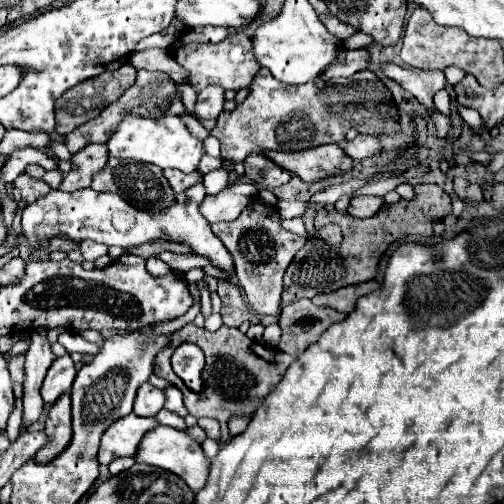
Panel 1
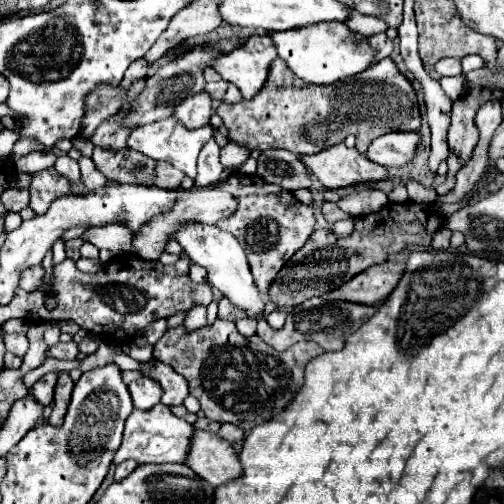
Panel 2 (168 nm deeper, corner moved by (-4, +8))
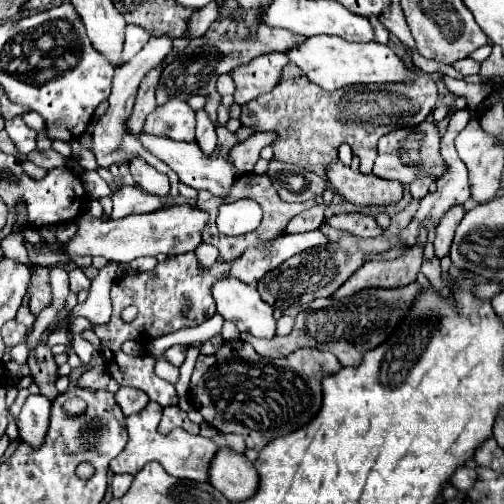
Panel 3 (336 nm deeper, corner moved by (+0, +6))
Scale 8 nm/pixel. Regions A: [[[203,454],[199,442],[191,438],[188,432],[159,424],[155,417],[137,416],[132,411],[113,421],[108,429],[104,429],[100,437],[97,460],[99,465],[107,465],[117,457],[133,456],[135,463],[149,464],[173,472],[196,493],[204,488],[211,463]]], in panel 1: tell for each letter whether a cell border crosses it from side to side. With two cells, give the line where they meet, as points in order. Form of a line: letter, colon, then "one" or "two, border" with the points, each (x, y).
A: two, border (159, 425), (149, 429), (139, 439), (134, 456)

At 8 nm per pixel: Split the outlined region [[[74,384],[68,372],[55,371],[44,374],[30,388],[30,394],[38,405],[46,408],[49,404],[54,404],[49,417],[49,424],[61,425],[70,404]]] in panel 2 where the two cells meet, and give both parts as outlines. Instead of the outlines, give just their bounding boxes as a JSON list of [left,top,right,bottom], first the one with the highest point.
[[31,372,57,407],[49,372,74,425]]

